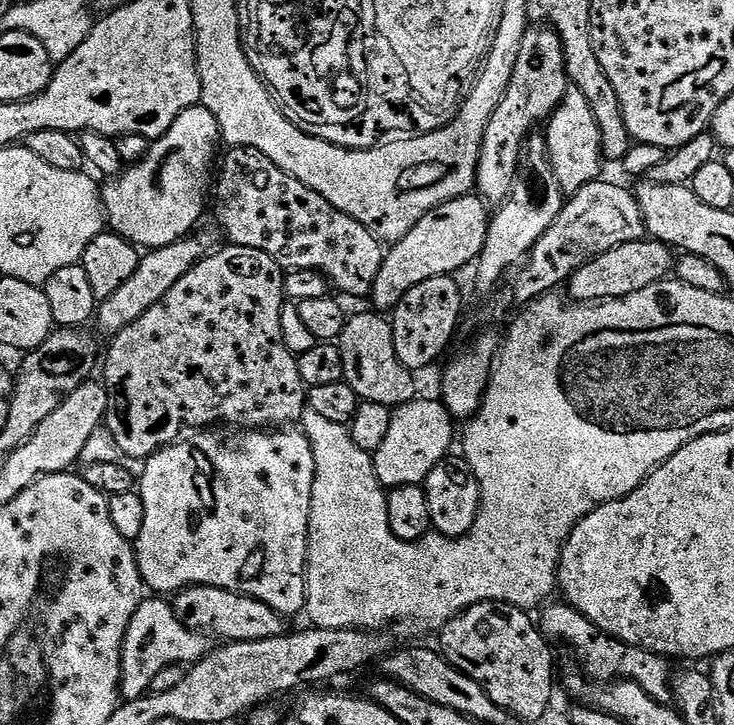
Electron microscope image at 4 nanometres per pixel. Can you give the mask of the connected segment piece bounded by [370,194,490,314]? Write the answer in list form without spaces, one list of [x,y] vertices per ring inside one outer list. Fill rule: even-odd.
[[[476,194],[459,196],[453,200],[442,202],[442,206],[430,210],[430,214],[418,218],[414,230],[410,230],[410,234],[406,234],[401,240],[395,241],[385,251],[384,261],[378,270],[378,278],[374,278],[370,297],[371,307],[381,314],[391,313],[402,302],[405,294],[414,290],[414,286],[418,286],[435,276],[452,276],[456,274],[459,268],[466,267],[468,263],[469,267],[473,262],[479,260],[480,251],[486,242],[489,219],[489,205]]]

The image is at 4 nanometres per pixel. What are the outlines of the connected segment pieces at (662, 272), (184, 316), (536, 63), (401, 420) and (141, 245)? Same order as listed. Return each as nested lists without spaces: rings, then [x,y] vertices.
[[[645,238],[638,242],[623,244],[606,254],[596,256],[593,260],[586,261],[567,281],[566,289],[568,288],[569,292],[567,295],[576,302],[617,300],[638,290],[646,290],[646,286],[665,279],[673,268],[673,249],[661,240]]]
[[[221,247],[198,261],[186,275],[178,278],[178,282],[174,282],[174,286],[170,286],[170,290],[166,290],[166,294],[157,304],[150,306],[150,310],[142,314],[142,318],[138,318],[118,335],[111,337],[109,344],[112,345],[108,348],[108,357],[105,360],[103,357],[102,360],[102,372],[104,368],[102,383],[108,392],[108,409],[104,418],[109,434],[120,447],[121,457],[133,456],[137,462],[143,462],[149,456],[153,456],[158,449],[181,439],[183,432],[180,431],[187,424],[192,428],[200,428],[196,430],[208,430],[211,429],[208,428],[211,424],[220,424],[225,420],[228,424],[240,424],[236,426],[244,430],[280,430],[285,426],[295,425],[292,423],[295,420],[297,423],[303,417],[306,411],[306,385],[296,365],[297,357],[293,356],[290,350],[286,350],[282,338],[282,306],[286,302],[285,269],[276,264],[274,258],[270,258],[270,254],[262,254],[262,250],[227,247],[224,249]]]
[[[530,26],[522,38],[522,50],[518,50],[518,62],[514,66],[514,75],[506,86],[506,94],[502,102],[498,102],[498,110],[494,110],[494,118],[490,118],[490,126],[486,126],[486,134],[482,138],[482,150],[478,158],[475,191],[489,205],[499,206],[512,195],[512,187],[517,182],[521,169],[520,158],[526,147],[526,141],[533,135],[536,123],[547,121],[561,104],[570,87],[568,71],[564,65],[564,47],[553,28],[547,26]]]
[[[417,398],[401,404],[393,411],[390,430],[372,458],[377,481],[388,490],[411,484],[423,485],[430,470],[441,464],[452,448],[452,424],[454,417],[439,399]]]
[[[197,106],[178,114],[178,118],[174,118],[174,126],[170,126],[170,130],[166,130],[166,134],[162,134],[157,140],[151,141],[148,151],[139,161],[125,167],[119,176],[109,179],[101,187],[100,198],[107,227],[140,250],[170,246],[183,240],[203,218],[204,207],[207,204],[209,207],[210,189],[214,184],[214,165],[218,160],[216,147],[221,147],[221,144],[220,127],[210,110]]]

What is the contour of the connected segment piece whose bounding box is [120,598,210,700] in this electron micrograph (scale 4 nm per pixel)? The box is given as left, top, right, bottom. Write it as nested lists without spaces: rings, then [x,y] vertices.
[[[148,598],[138,606],[124,635],[124,653],[120,655],[120,695],[124,700],[136,700],[151,689],[154,674],[166,666],[191,666],[210,651],[210,640],[191,632],[174,614],[171,603],[164,598]]]

